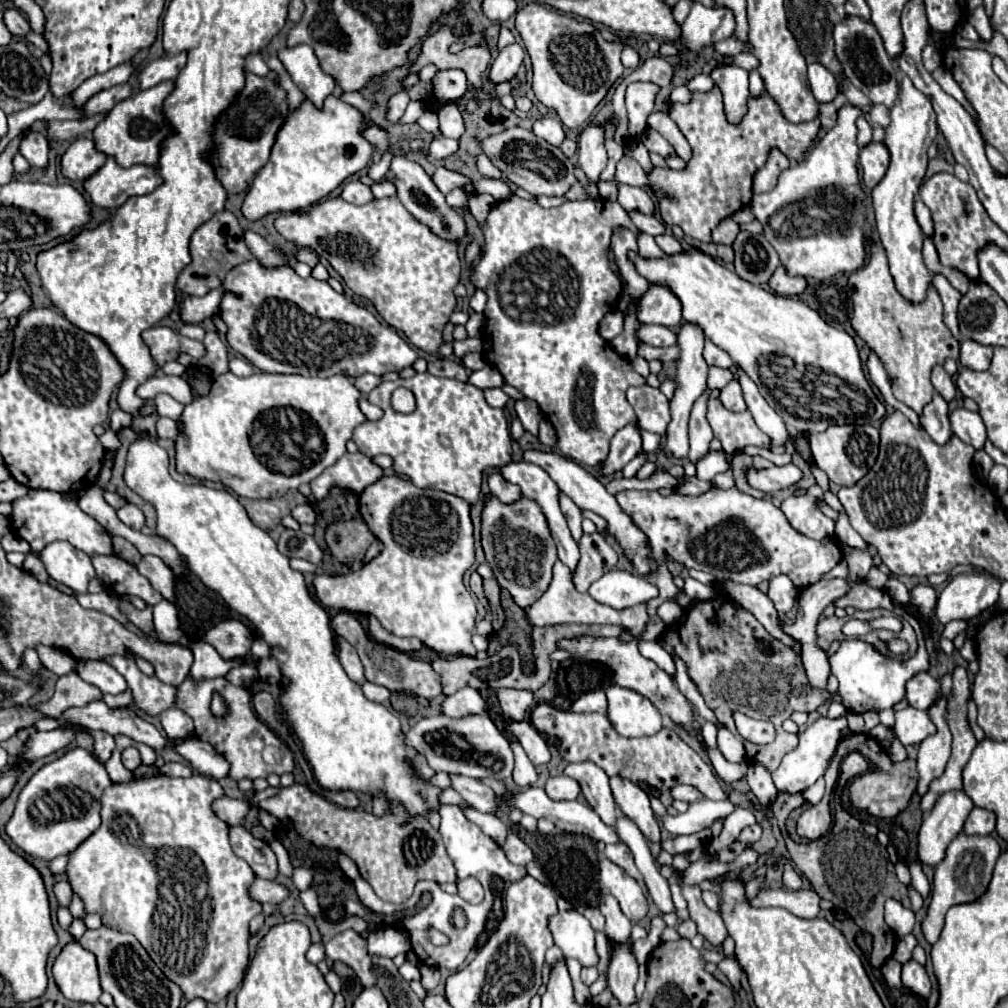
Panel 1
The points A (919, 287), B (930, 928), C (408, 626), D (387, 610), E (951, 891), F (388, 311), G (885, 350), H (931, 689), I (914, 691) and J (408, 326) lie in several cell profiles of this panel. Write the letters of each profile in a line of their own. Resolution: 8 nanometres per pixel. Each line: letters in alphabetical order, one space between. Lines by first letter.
A
B E
C D
F J
G
H I

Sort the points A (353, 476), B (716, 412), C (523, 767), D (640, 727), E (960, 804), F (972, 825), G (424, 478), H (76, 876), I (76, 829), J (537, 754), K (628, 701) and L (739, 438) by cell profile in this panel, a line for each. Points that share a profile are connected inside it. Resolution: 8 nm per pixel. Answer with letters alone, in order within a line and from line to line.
A
B L
C
D K
E
F
G
H
I
J

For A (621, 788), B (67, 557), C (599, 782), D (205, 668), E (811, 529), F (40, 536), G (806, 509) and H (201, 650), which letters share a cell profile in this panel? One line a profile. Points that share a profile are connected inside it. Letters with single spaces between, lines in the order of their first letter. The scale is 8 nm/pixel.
A
B
C
D H
E G
F

